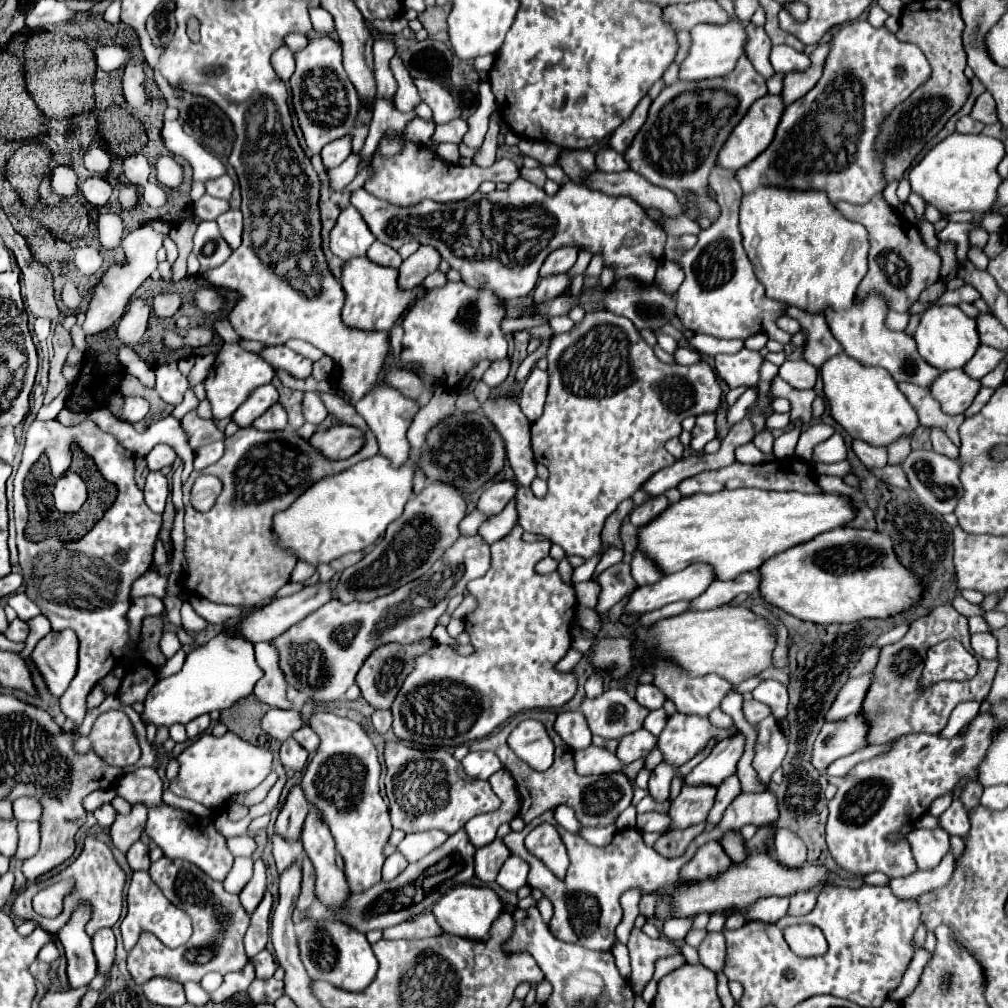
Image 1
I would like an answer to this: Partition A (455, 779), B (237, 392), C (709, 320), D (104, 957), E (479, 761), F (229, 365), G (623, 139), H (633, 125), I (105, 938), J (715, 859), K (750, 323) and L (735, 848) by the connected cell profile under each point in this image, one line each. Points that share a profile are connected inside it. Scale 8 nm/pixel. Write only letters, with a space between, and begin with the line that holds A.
A
B F
C K
D I
E
G H
J
L

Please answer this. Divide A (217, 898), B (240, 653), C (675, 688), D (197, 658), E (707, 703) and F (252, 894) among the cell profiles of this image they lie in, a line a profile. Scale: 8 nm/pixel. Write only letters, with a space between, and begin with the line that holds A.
A
B D
C E
F

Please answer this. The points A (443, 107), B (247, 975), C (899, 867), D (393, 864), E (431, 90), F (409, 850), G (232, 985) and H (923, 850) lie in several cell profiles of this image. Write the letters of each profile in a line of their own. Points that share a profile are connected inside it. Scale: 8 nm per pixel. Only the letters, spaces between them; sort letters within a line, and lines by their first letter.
A E
B G
C
D
F
H

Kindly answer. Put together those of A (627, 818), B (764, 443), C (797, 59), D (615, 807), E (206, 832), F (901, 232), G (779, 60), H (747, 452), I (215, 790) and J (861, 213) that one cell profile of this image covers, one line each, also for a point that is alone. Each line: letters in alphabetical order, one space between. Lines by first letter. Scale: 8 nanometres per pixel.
A
B
C G
D
E
F J
H
I

